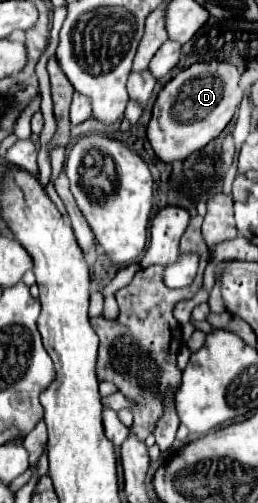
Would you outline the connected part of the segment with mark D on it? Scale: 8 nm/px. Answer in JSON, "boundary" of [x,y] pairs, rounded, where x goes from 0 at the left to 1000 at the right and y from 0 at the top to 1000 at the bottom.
{"boundary":[[[760,123],[736,135],[682,147],[612,187],[589,211],[589,235],[566,254],[574,282],[597,306],[667,326],[682,318],[713,318],[744,302],[791,294],[814,278],[829,278],[876,247],[899,239],[930,199],[938,179],[922,171],[930,139],[891,131],[884,123]]]}

